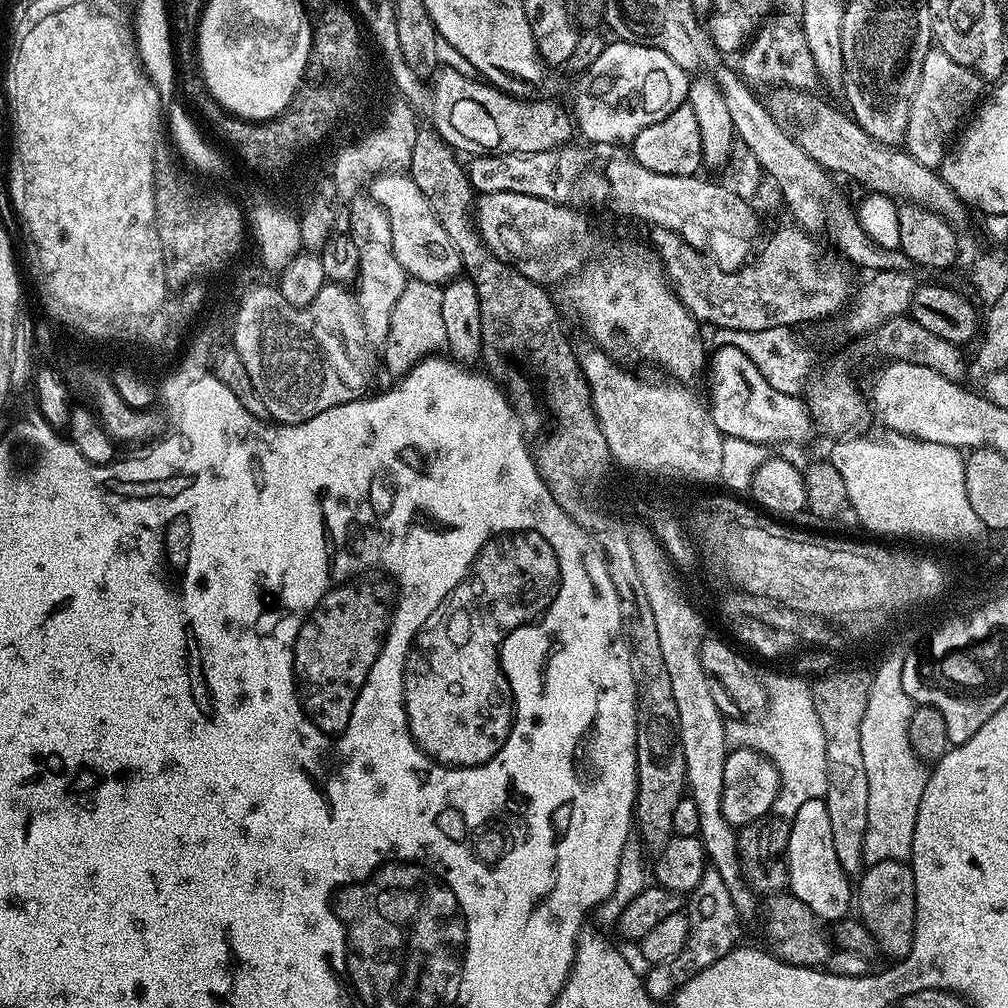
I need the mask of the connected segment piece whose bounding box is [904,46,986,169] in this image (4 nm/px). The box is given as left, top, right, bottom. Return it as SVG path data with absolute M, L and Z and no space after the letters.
M938 46L929 48L922 62L922 78L918 78L918 90L912 99L910 122L904 135L904 144L909 154L922 162L922 166L939 169L949 155L948 143L951 142L952 135L954 140L962 125L981 103L985 95L984 87L984 77L979 76L974 69L959 64Z

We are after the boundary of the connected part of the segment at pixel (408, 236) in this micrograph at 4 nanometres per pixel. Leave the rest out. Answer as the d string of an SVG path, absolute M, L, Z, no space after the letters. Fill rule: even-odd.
M398 170L379 173L369 181L368 193L387 212L392 232L389 249L407 277L442 286L459 275L458 252L411 175Z

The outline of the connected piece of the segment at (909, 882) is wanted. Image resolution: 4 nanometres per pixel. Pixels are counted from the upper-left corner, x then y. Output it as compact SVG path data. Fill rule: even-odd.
M887 860L869 865L861 875L854 900L860 907L858 919L877 940L879 951L891 958L910 954L916 929L916 891L911 865L905 861Z

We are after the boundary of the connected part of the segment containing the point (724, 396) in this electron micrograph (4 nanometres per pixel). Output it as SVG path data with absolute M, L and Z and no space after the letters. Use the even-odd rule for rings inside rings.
M724 344L716 353L710 356L710 372L712 368L712 400L710 411L714 418L714 426L723 436L745 439L746 442L758 443L767 446L774 444L800 444L808 440L814 431L814 419L809 405L803 404L799 395L783 393L774 390L768 383L759 367L747 356L743 347L735 348L732 344Z

